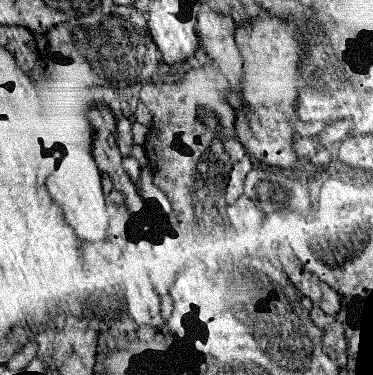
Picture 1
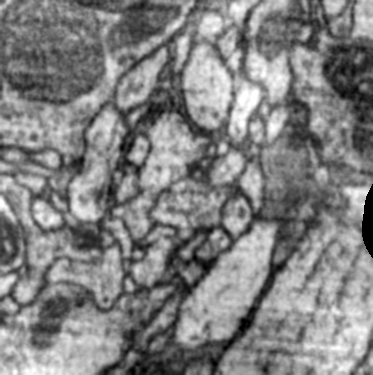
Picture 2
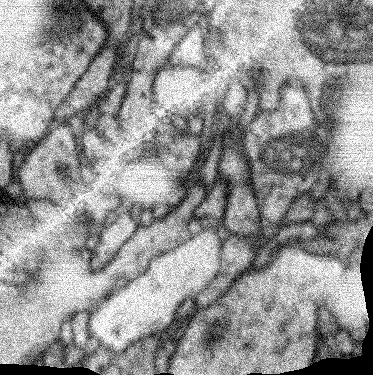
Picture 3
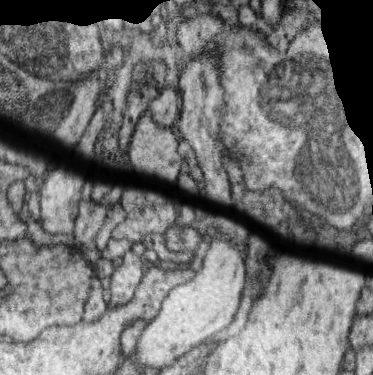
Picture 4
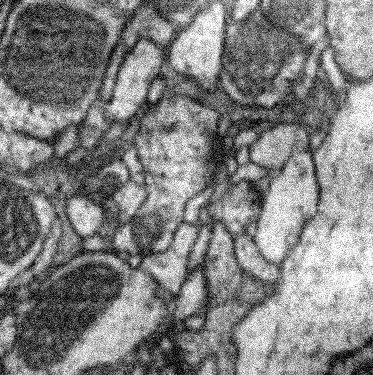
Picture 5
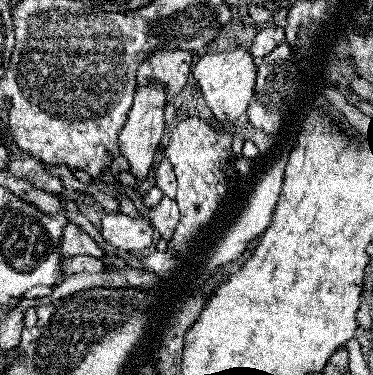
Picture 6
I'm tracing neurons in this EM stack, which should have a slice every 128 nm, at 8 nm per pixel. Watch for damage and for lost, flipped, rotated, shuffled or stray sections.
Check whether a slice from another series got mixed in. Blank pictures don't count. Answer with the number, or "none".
none

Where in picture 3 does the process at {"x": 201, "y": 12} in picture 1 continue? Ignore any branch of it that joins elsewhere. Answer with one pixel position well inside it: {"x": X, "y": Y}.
{"x": 51, "y": 170}

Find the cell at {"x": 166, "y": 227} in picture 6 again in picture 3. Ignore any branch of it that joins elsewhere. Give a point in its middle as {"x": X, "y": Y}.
{"x": 95, "y": 146}

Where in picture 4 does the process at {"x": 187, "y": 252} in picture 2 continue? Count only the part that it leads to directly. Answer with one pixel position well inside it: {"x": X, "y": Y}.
{"x": 186, "y": 217}

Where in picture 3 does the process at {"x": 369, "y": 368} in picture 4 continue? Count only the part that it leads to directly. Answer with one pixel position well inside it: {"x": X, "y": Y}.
{"x": 346, "y": 343}

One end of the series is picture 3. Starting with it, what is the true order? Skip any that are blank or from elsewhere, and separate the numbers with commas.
3, 4, 2, 6, 5, 1

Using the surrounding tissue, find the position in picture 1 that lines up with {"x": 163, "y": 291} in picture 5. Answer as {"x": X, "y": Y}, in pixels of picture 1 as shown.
{"x": 181, "y": 296}

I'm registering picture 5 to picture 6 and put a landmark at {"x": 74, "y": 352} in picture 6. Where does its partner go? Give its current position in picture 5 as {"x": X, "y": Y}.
{"x": 54, "y": 339}

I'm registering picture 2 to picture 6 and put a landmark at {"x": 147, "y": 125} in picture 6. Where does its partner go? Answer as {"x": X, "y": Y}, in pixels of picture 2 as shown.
{"x": 125, "y": 110}

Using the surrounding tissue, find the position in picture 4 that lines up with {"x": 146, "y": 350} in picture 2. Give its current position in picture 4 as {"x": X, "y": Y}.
{"x": 138, "y": 354}

